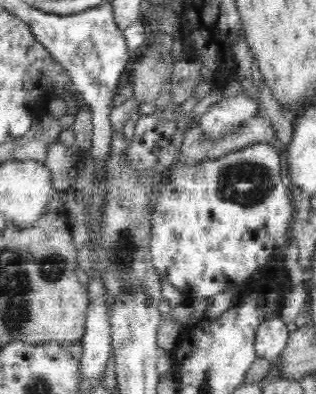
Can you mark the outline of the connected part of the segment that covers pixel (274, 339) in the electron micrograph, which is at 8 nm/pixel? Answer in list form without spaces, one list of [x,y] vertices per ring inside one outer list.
[[[279,315],[264,320],[257,330],[254,339],[254,349],[257,357],[268,361],[277,361],[287,347],[289,330]]]

